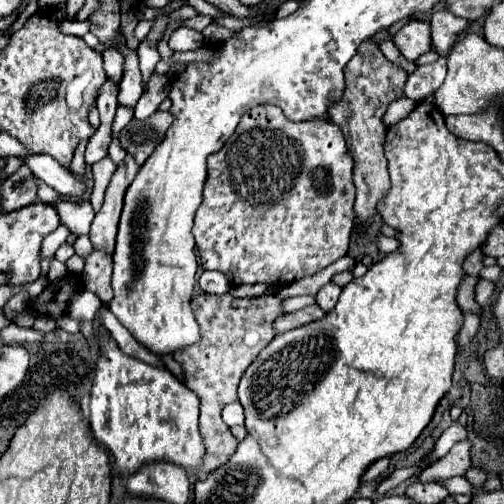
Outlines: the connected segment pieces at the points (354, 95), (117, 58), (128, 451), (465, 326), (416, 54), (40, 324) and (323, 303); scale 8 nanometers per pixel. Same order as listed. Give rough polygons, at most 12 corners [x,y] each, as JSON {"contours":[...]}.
{"contours":[[[374,42],[346,64],[328,114],[354,156],[356,222],[390,190],[382,152],[408,74]],[[116,48],[102,52],[106,74],[118,84],[124,56]],[[98,346],[88,420],[120,472],[198,468],[198,396]],[[462,310],[464,322],[458,330],[460,346],[472,340],[480,328],[478,316]],[[410,20],[396,36],[400,54],[414,62],[432,50],[430,24]],[[35,317],[33,328],[46,334],[56,328],[54,319]],[[324,284],[316,294],[318,306],[324,312],[336,306],[340,286]]]}

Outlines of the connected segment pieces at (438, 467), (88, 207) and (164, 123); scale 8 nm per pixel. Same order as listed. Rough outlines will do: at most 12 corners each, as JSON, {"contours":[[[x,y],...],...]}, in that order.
{"contours":[[[470,440],[454,444],[418,482],[442,482],[470,468]],[[88,198],[56,204],[72,234],[90,232],[94,210]],[[158,110],[120,132],[124,150],[142,166],[164,140],[174,116]]]}

